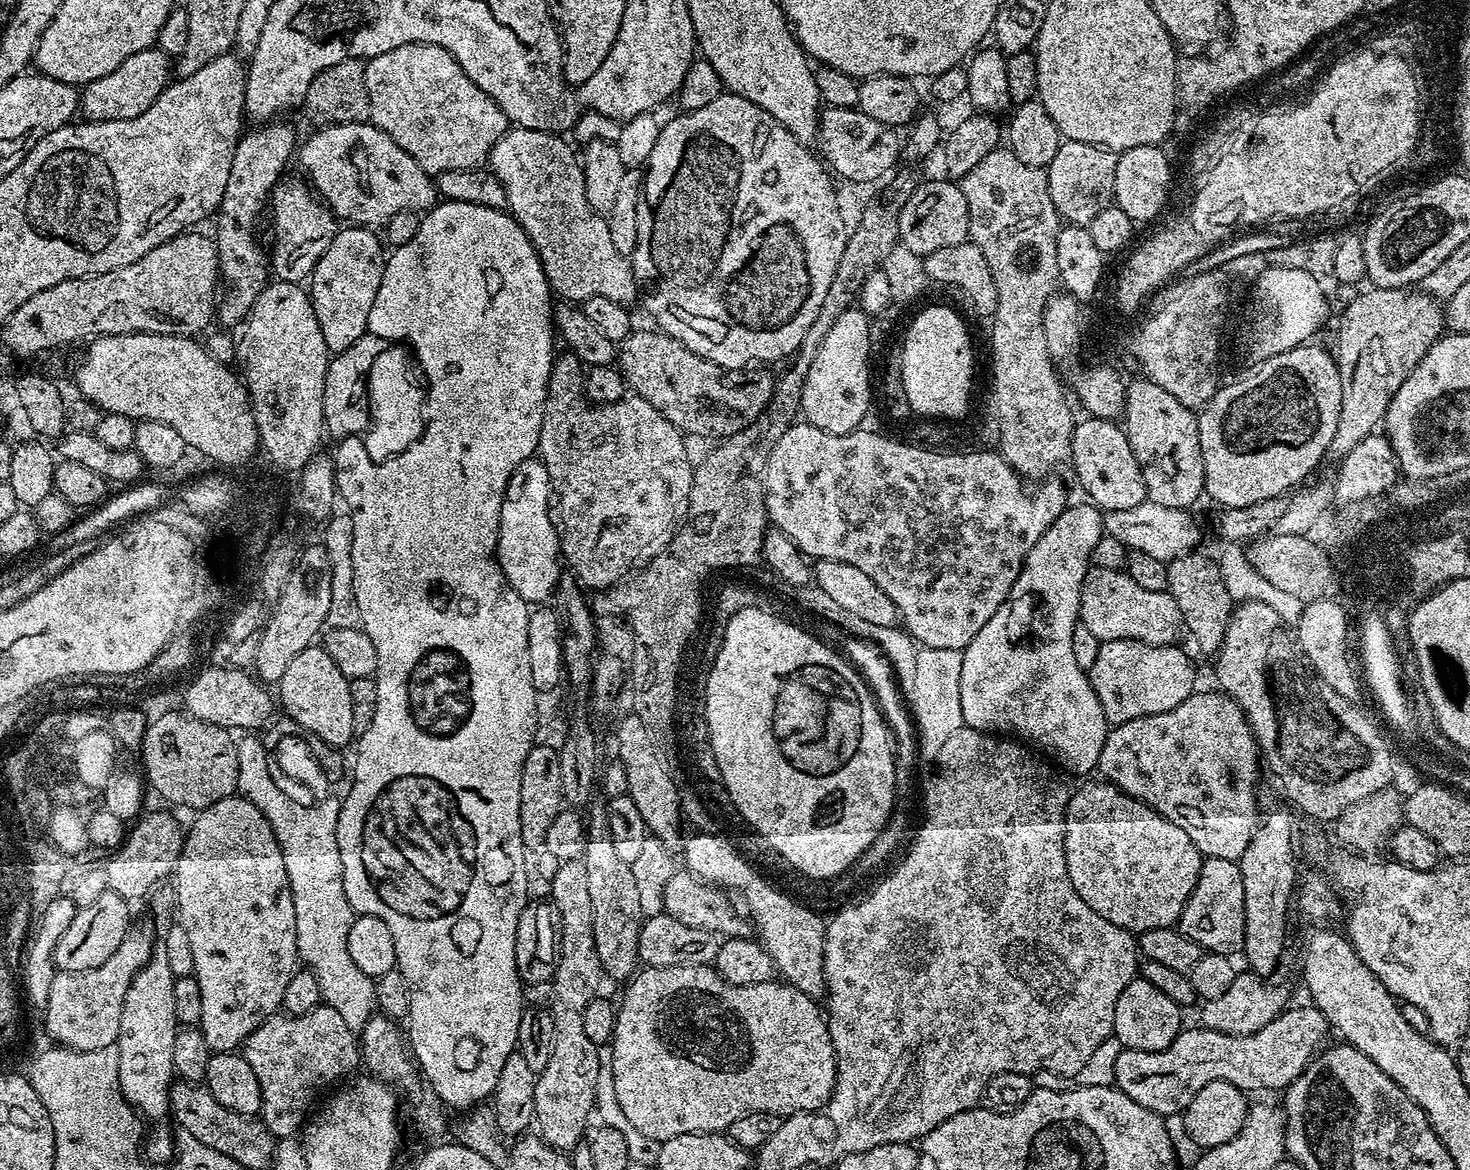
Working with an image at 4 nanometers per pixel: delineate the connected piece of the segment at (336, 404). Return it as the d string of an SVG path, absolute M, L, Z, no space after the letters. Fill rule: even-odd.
M365 334L346 350L335 353L328 361L325 372L325 388L322 390L324 431L333 436L333 441L345 440L347 436L360 436L368 431L368 371L374 358L390 347L390 341L381 336Z

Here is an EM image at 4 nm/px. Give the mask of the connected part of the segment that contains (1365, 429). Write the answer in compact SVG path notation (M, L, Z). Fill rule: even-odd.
M1369 287L1369 292L1361 291L1353 301L1343 305L1344 317L1340 320L1340 333L1336 336L1334 355L1338 374L1342 382L1342 410L1338 414L1338 430L1334 430L1334 438L1330 438L1330 446L1326 450L1324 460L1339 462L1362 442L1362 438L1373 435L1381 427L1386 410L1402 382L1418 366L1420 359L1428 353L1430 346L1440 339L1445 331L1444 309L1441 301L1420 290L1402 288Z

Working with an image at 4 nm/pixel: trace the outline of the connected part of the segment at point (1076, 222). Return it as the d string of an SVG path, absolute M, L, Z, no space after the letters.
M1064 140L1058 154L1047 166L1050 198L1061 221L1072 226L1086 226L1103 208L1109 207L1114 200L1114 170L1117 153L1099 148L1090 142Z

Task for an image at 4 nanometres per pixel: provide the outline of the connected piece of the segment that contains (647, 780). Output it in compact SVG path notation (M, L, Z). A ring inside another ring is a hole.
M635 714L628 717L616 728L616 740L620 743L620 756L618 762L626 770L628 783L627 795L634 798L634 806L646 822L649 833L666 844L672 844L680 832L682 815L680 811L680 791L676 780L668 773L669 765L664 759L657 759L655 749L649 741L648 732L645 731Z

